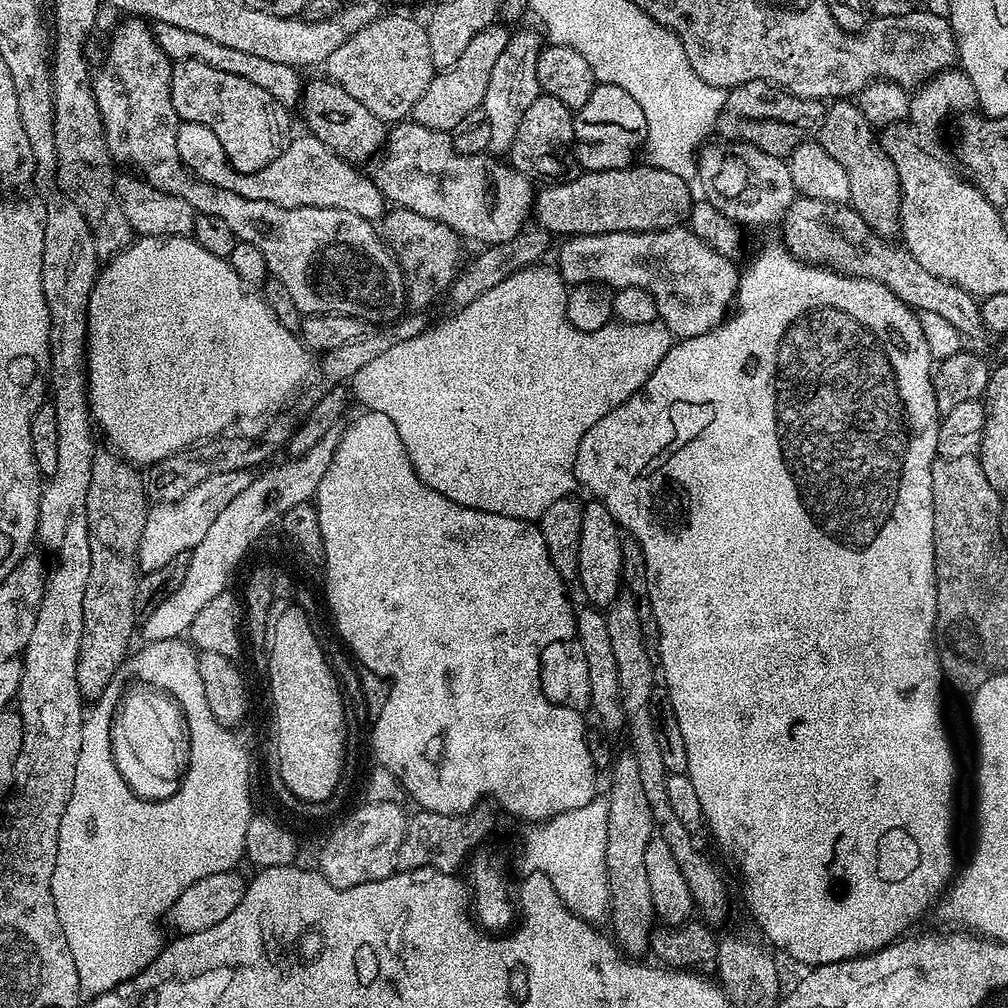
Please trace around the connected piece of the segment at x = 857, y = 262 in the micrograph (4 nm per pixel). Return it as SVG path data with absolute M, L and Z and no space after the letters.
M797 195L784 213L782 227L783 247L798 259L817 266L827 266L833 272L842 272L845 276L882 282L917 313L929 312L947 318L965 337L984 328L977 297L954 282L943 281L930 274L921 263L914 260L906 247L883 240L877 229L866 226L866 222L862 222L860 215L848 204Z

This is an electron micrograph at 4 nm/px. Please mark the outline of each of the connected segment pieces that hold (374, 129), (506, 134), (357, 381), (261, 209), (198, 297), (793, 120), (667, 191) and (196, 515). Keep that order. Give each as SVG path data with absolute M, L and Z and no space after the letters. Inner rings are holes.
M330 78L323 79L312 80L309 84L307 81L302 88L302 109L304 108L304 120L308 123L307 131L349 164L364 166L386 143L385 121L370 114L370 110L366 110L362 102L350 98L350 94L342 90L342 86L338 86Z
M539 31L536 32L520 32L517 36L516 33L509 35L506 50L502 50L498 63L494 65L494 70L490 74L490 86L486 86L486 98L482 105L486 110L486 118L490 118L489 153L511 153L514 134L518 134L522 114L526 114L526 110L530 110L536 97L541 95L536 67L542 47L542 36Z
M541 262L533 264L530 268L519 268L514 274L510 274L502 282L498 282L498 286L490 286L490 290L486 290L486 294L482 294L478 298L474 298L474 302L470 302L466 307L459 309L449 320L444 320L441 324L433 323L427 327L424 332L416 338L407 339L396 346L391 346L378 358L373 358L366 366L362 366L358 370L356 376L350 380L350 388L358 399L364 403L365 409L373 412L381 412L386 414L386 418L390 418L390 422L394 422L395 428L398 430L398 438L402 438L402 446L406 446L406 454L410 458L410 462L414 466L414 470L418 474L418 478L422 478L422 482L426 482L426 486L430 486L430 490L438 490L438 494L442 494L446 498L450 498L450 502L458 502L467 508L474 510L482 510L490 514L498 514L506 518L518 518L529 522L539 521L541 514L546 510L546 506L551 506L554 502L558 502L558 498L563 496L572 496L577 491L576 471L574 470L574 462L578 454L578 446L582 442L582 438L586 434L586 430L590 430L590 426L594 426L594 422L598 422L598 418L606 418L606 414L610 414L610 410L614 410L618 406L626 403L639 388L644 385L650 378L650 374L658 366L658 362L662 362L662 358L666 358L666 354L672 349L674 337L663 323L653 322L651 324L622 324L619 322L610 322L606 326L602 326L602 330L594 330L593 332L583 332L578 330L570 322L570 318L566 314L566 306L568 305L569 289L566 287L564 280L561 278L559 271L555 267L547 268L547 263Z
M124 18L121 20L124 21L117 26L116 33L113 34L112 41L108 44L108 53L104 56L104 65L102 65L97 72L95 69L94 75L91 77L92 93L96 99L100 121L104 127L104 141L108 147L109 157L111 157L115 163L116 160L120 164L132 163L133 166L140 171L137 172L139 179L145 180L150 186L154 186L158 190L162 190L174 198L182 198L186 202L190 202L190 206L193 210L201 216L222 218L222 222L227 222L227 224L230 225L230 230L234 230L237 241L258 246L258 250L262 250L262 254L266 258L269 273L271 273L275 280L282 282L282 286L286 286L286 291L290 293L290 298L294 298L294 306L298 306L298 310L302 314L324 313L355 316L357 320L363 320L365 322L371 322L371 320L373 320L373 325L376 326L388 325L392 323L392 321L400 319L406 308L406 277L404 275L404 269L401 261L396 261L395 258L388 253L387 246L380 241L381 233L378 231L377 225L373 223L373 221L362 218L358 214L350 214L350 210L334 210L333 208L283 208L282 206L274 206L270 202L258 202L257 200L251 200L250 198L242 198L242 194L234 194L234 190L222 190L210 182L197 180L196 177L189 172L187 166L185 166L182 162L182 158L178 154L178 126L182 121L180 117L176 115L176 111L172 105L172 95L170 94L170 78L172 77L173 61L168 59L168 55L164 53L162 46L157 42L155 31L150 27L149 21L143 18Z
M140 236L133 239L132 243L124 248L116 256L111 257L107 261L108 264L99 269L96 284L92 288L92 293L88 296L88 408L92 412L92 419L95 427L104 431L104 436L109 440L111 451L118 456L123 456L129 464L133 466L153 466L164 460L168 455L174 455L178 451L191 448L193 445L199 445L201 442L211 441L211 436L216 436L219 432L224 432L239 416L256 416L259 412L272 412L275 408L280 408L304 383L308 380L308 375L314 372L314 362L312 366L313 353L305 348L304 341L293 329L282 326L282 322L278 322L278 318L274 314L274 310L270 307L267 300L259 291L253 290L249 285L244 283L243 278L234 270L234 266L225 257L210 254L210 250L202 250L202 246L198 246L198 242L188 236Z
M764 80L744 82L729 89L727 93L724 110L719 112L715 126L715 131L720 132L725 141L752 144L758 149L765 150L768 154L774 154L775 157L785 159L800 144L809 141L820 131L825 110L825 105L821 101L802 99L800 96L777 92L773 85L766 83Z
M647 162L618 170L581 171L579 175L541 187L544 189L535 193L534 220L545 232L560 238L607 232L661 232L681 227L692 212L694 195L686 181Z
M246 469L214 474L194 486L181 500L157 503L148 513L144 536L140 540L140 549L136 555L139 571L151 574L154 570L166 566L170 558L191 553L192 548L202 542L206 530L210 530L214 518L218 518L218 514L222 514L222 510L226 510L226 506L230 506L230 502L238 498L242 490L246 490L246 486L250 486L252 477L253 473Z

